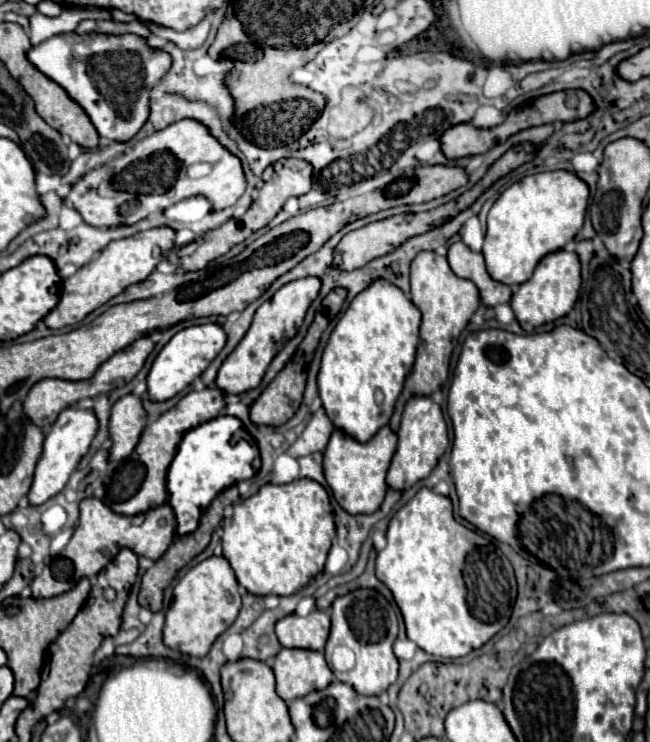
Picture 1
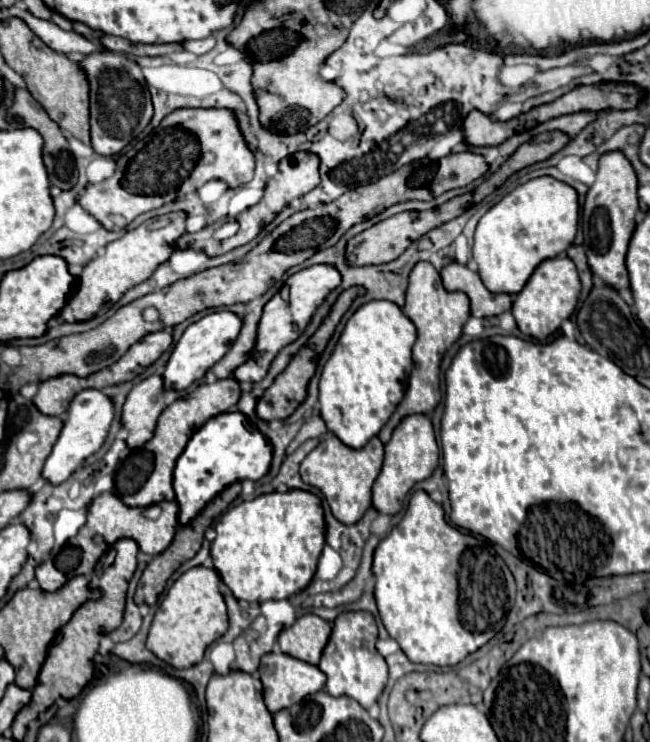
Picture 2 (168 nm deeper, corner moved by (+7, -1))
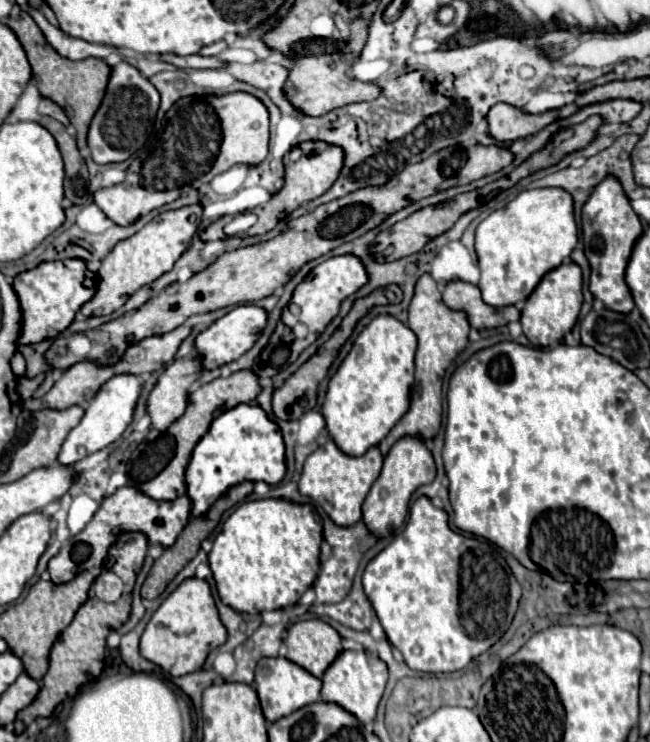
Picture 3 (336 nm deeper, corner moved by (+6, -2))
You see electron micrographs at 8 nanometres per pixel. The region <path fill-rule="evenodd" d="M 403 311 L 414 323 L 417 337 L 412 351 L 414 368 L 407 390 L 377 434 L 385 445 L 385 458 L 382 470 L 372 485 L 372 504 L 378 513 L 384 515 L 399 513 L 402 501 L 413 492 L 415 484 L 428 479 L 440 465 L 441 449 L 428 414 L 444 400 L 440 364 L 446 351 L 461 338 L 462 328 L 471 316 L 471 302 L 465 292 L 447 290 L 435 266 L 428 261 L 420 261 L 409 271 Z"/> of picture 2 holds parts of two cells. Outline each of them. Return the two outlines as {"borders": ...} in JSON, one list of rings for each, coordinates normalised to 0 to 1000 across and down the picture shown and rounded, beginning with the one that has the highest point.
{"borders":[[[[646,352],[629,365],[620,419],[634,431],[642,446],[634,473],[637,496],[618,540],[580,585],[591,600],[600,593],[603,581],[618,563],[629,558],[658,559],[683,539],[683,531],[678,530],[677,491],[686,473],[709,456],[711,442],[725,426],[725,407],[715,394],[688,391],[669,358],[658,352]]],[[[629,558],[618,563],[592,598],[588,633],[572,654],[572,679],[582,691],[609,694],[618,686],[618,675],[635,663],[638,652],[658,646],[677,627],[678,605],[665,567],[655,558]]]]}

